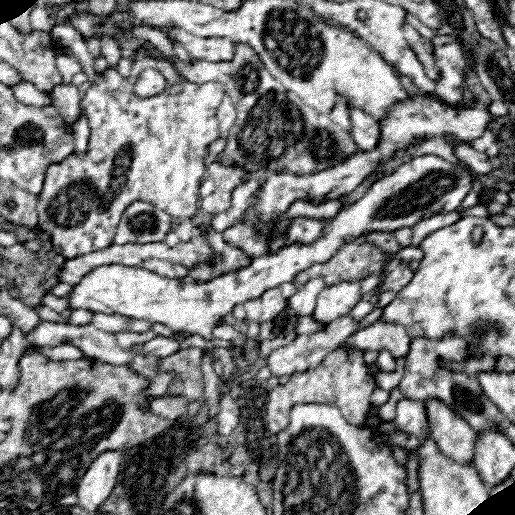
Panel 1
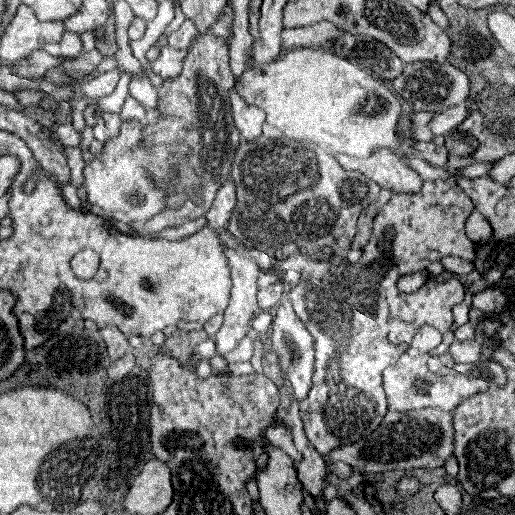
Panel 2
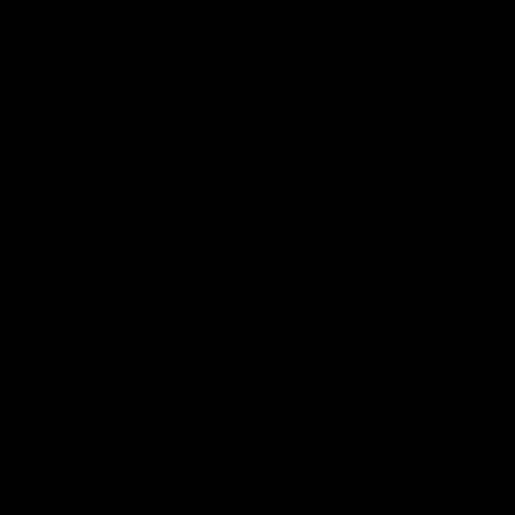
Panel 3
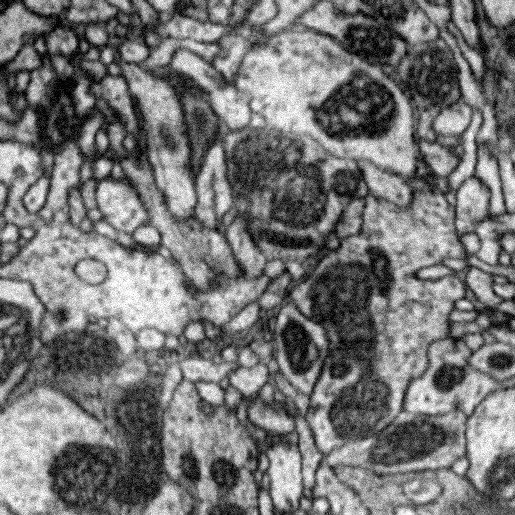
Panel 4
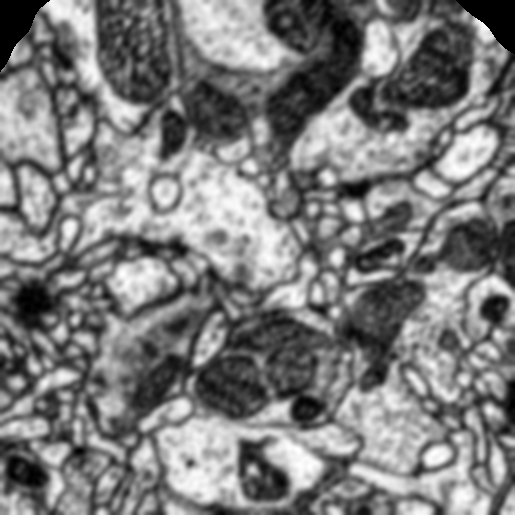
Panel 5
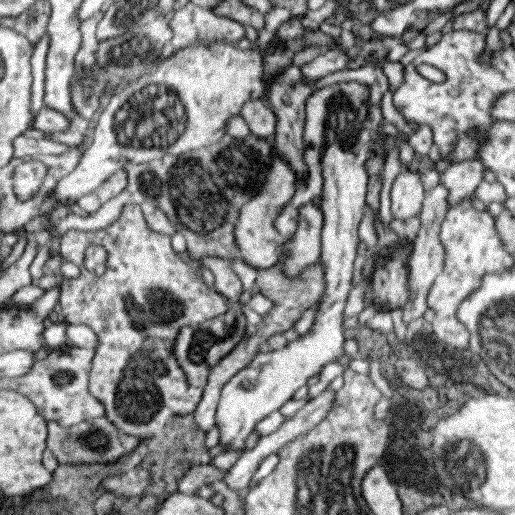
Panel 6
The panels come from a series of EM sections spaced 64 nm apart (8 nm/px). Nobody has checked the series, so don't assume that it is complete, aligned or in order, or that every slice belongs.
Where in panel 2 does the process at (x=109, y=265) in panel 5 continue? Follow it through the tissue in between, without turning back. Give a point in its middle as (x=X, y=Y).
(x=73, y=156)

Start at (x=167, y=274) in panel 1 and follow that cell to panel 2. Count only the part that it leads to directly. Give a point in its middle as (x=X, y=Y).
(x=244, y=272)

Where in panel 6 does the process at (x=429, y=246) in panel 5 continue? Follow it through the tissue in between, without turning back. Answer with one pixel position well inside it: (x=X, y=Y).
(x=149, y=292)

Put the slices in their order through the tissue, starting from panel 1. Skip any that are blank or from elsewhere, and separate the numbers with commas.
1, 6, 4, 5, 2

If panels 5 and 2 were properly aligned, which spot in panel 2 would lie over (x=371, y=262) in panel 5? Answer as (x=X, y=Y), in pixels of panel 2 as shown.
(x=287, y=336)

